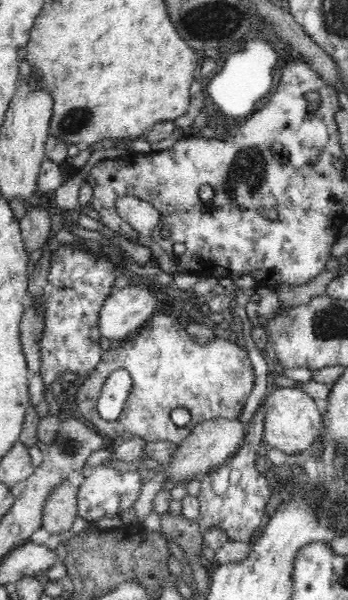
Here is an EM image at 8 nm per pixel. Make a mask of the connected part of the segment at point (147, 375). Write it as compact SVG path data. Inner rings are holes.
M157 313L141 328L121 340L119 347L103 352L100 363L88 373L83 382L74 397L74 403L78 409L77 416L92 425L98 433L108 439L110 444L122 440L125 431L131 433L132 438L142 438L146 442L168 441L179 444L192 433L199 423L218 418L239 419L247 397L251 395L254 386L254 366L252 366L249 353L238 347L236 343L216 337L212 342L198 344L186 332L184 325L179 326L176 316ZM117 369L128 371L132 378L132 388L128 398L124 401L124 407L118 419L116 421L102 420L97 410L97 401L106 380ZM176 407L183 407L190 413L190 421L184 427L176 426L170 418L170 411Z

